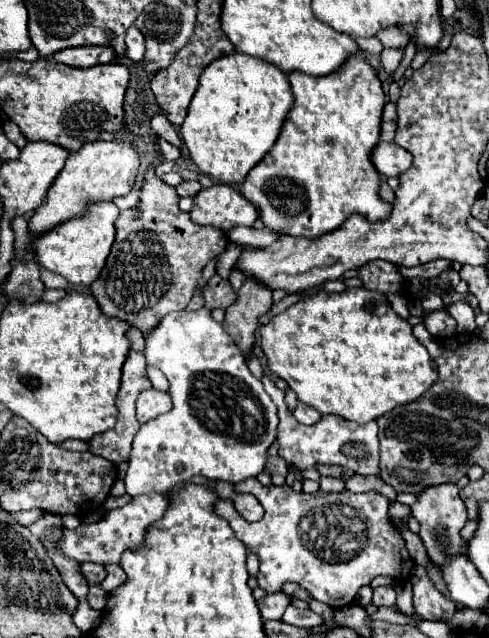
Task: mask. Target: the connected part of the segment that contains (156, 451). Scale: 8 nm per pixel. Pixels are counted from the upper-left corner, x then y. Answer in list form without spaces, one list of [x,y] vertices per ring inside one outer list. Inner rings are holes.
[[[201,308],[195,312],[181,310],[167,314],[153,330],[145,332],[143,338],[143,356],[147,358],[147,364],[159,368],[169,380],[169,396],[173,400],[173,410],[143,424],[133,438],[133,450],[127,460],[129,470],[125,476],[127,494],[165,494],[173,486],[189,482],[195,474],[201,474],[209,480],[227,480],[237,484],[263,472],[267,462],[267,450],[275,442],[275,430],[279,424],[277,408],[269,394],[263,390],[261,380],[257,380],[249,372],[247,362],[231,336],[223,330],[219,322],[211,318],[211,312],[207,308]]]

